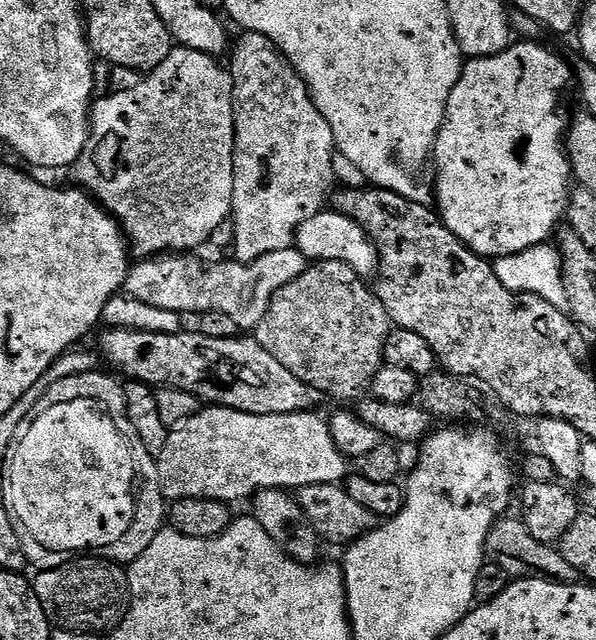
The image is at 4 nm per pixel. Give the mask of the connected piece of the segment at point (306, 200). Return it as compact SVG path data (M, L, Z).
M245 32L237 40L237 45L232 45L233 68L233 210L231 225L233 224L233 252L238 261L242 264L251 264L253 260L263 257L263 254L270 254L275 250L287 250L294 247L294 240L297 231L303 222L312 218L313 215L326 207L327 197L330 195L333 184L333 158L335 159L335 145L333 143L333 131L331 126L319 114L319 110L313 104L309 96L309 89L306 88L300 76L289 67L280 52L274 48L272 42L263 34Z

